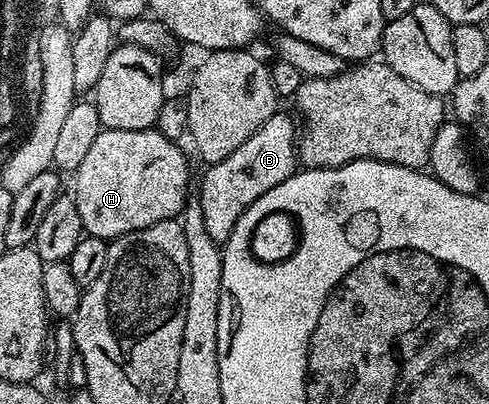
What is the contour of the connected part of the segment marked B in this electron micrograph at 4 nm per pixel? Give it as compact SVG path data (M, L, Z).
M276 111L233 155L225 155L221 163L213 163L204 168L203 183L199 187L197 200L201 207L201 215L205 215L205 231L215 241L226 243L237 219L265 191L273 191L277 183L285 183L297 171L297 125L283 114Z

